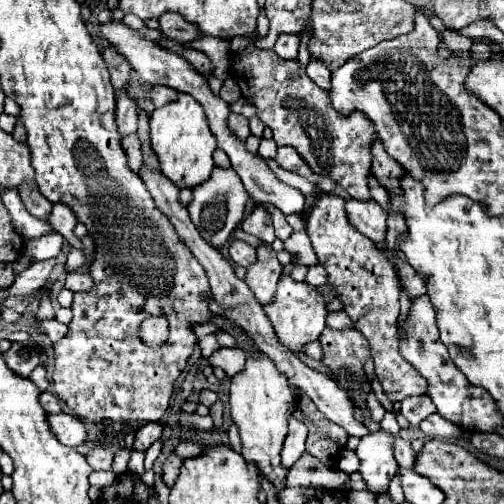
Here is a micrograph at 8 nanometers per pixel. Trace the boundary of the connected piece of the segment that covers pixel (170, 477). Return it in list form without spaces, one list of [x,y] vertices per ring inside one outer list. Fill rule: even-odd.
[[[171,454],[164,463],[163,482],[166,483],[168,487],[172,487],[172,485],[174,485],[174,481],[176,481],[179,475],[182,461],[183,460],[176,457],[176,455]]]

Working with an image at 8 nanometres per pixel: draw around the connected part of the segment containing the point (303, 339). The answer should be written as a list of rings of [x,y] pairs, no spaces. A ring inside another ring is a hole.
[[[290,275],[280,277],[276,299],[272,305],[266,305],[264,309],[268,313],[268,319],[274,325],[276,337],[280,339],[280,343],[290,347],[292,351],[302,351],[304,343],[316,341],[320,337],[320,333],[324,331],[326,317],[328,317],[328,307],[326,307],[324,295],[314,285],[310,285],[306,281],[294,281]]]

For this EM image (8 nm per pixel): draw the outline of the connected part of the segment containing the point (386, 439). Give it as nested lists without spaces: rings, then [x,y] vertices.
[[[376,431],[360,439],[360,445],[356,447],[356,455],[360,457],[358,471],[362,473],[368,491],[374,495],[386,493],[390,479],[398,471],[398,463],[394,459],[394,441],[398,437],[400,435],[388,431]]]

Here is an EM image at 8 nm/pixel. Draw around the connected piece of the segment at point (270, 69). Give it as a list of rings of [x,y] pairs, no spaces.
[[[254,47],[250,51],[244,49],[240,53],[234,53],[232,63],[230,63],[230,77],[242,89],[244,99],[250,101],[252,105],[256,105],[258,117],[264,121],[264,125],[274,131],[274,141],[278,147],[280,145],[296,147],[296,151],[300,151],[300,155],[304,157],[304,161],[308,161],[308,165],[312,167],[314,173],[338,181],[354,199],[360,199],[360,201],[370,199],[368,181],[366,181],[366,177],[370,175],[368,149],[378,135],[374,131],[372,121],[364,113],[352,111],[350,115],[342,115],[336,109],[332,109],[330,101],[328,101],[328,93],[306,75],[304,67],[300,67],[300,63],[296,59],[288,61],[288,59],[278,57],[272,49]]]

